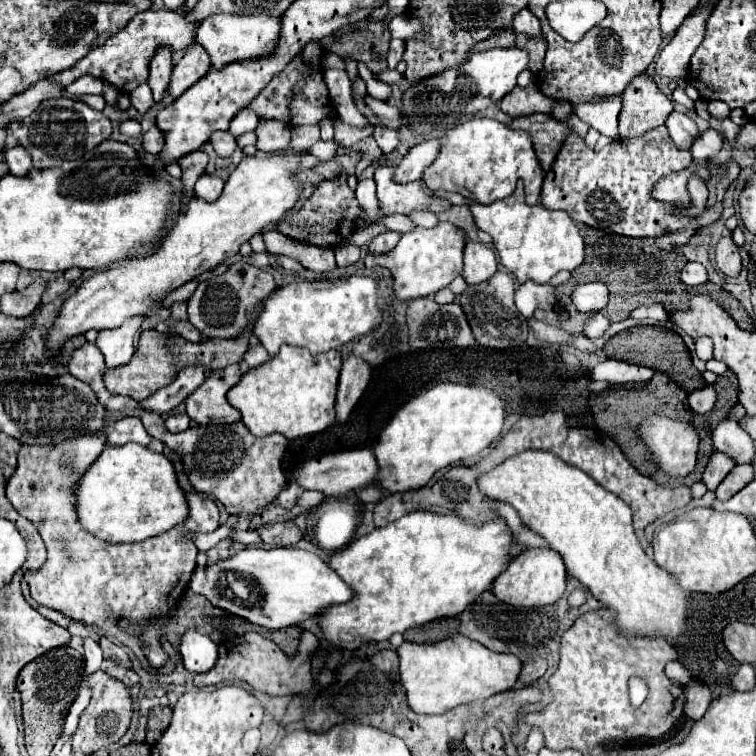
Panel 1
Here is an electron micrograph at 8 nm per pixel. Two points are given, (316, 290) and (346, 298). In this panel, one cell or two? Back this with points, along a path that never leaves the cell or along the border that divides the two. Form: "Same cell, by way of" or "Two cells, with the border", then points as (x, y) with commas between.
Same cell, by way of (330, 299)

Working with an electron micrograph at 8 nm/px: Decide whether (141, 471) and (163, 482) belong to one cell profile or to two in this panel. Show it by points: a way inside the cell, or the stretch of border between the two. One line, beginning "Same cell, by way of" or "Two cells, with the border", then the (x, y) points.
Same cell, by way of (154, 469)

